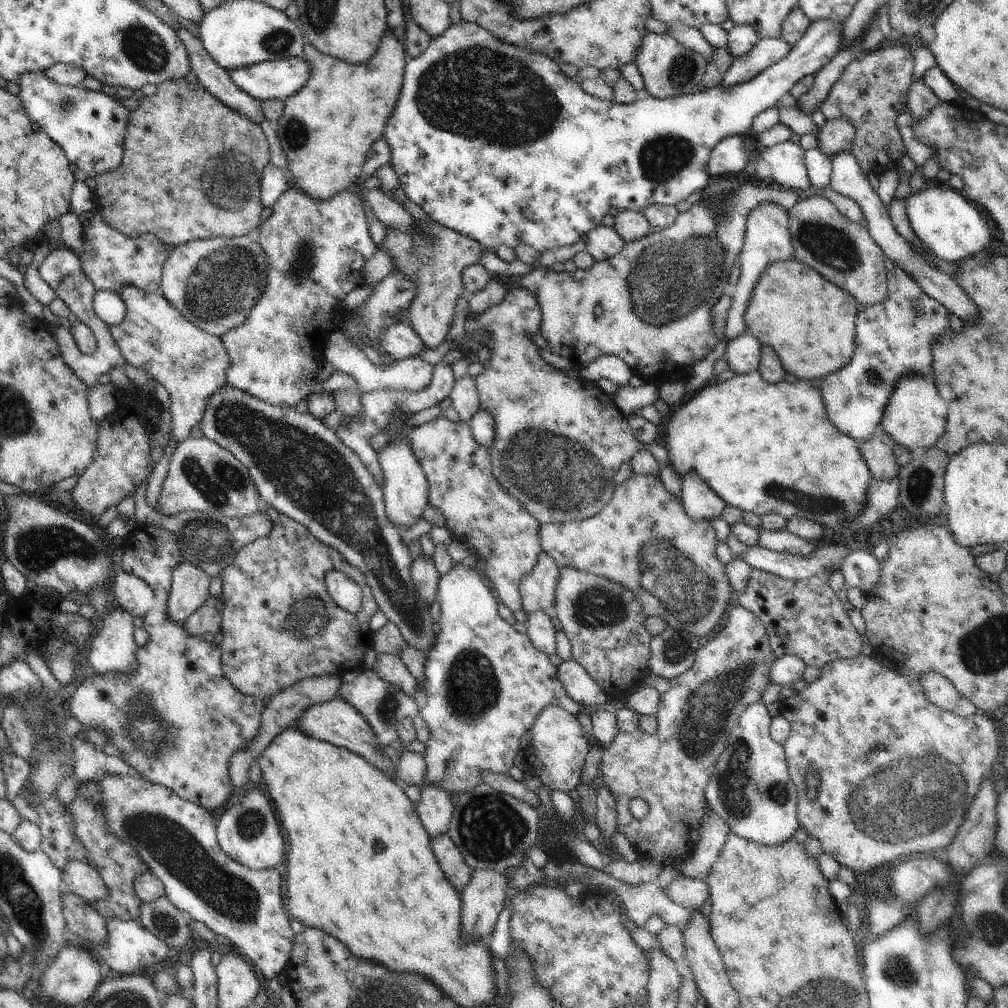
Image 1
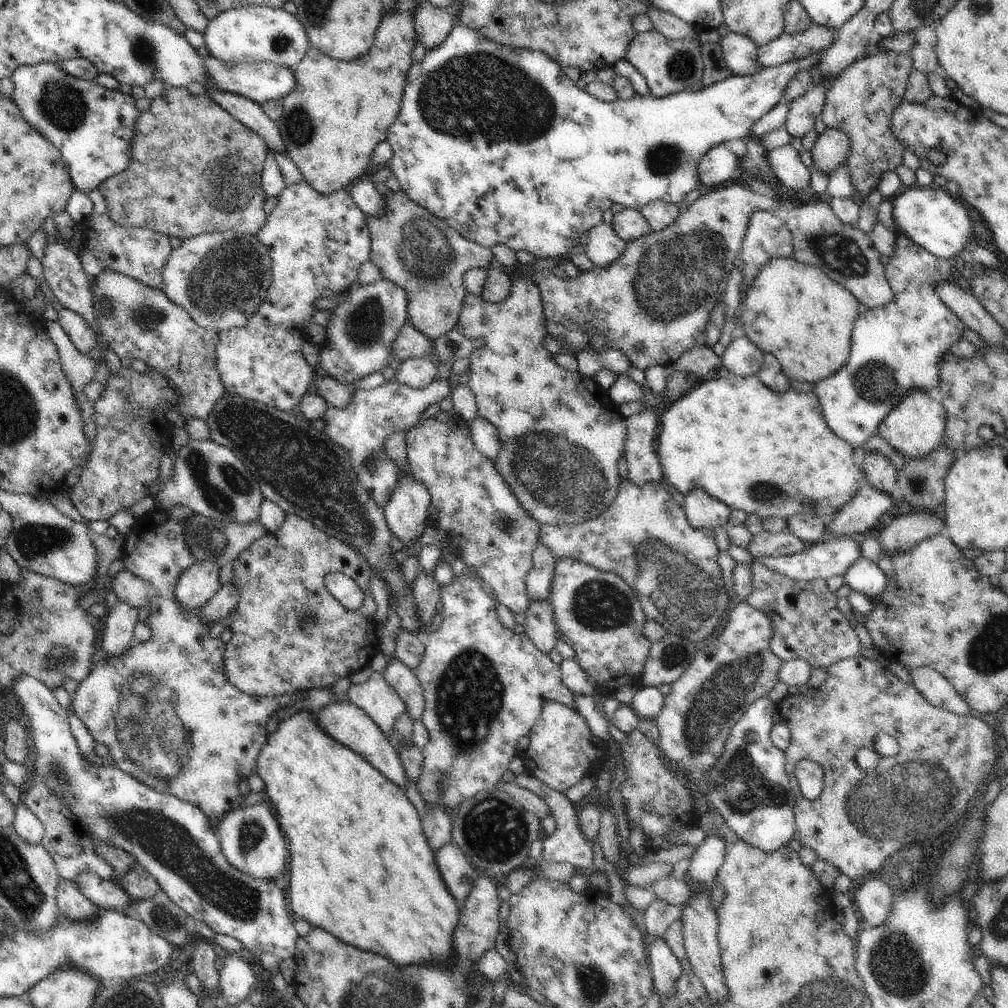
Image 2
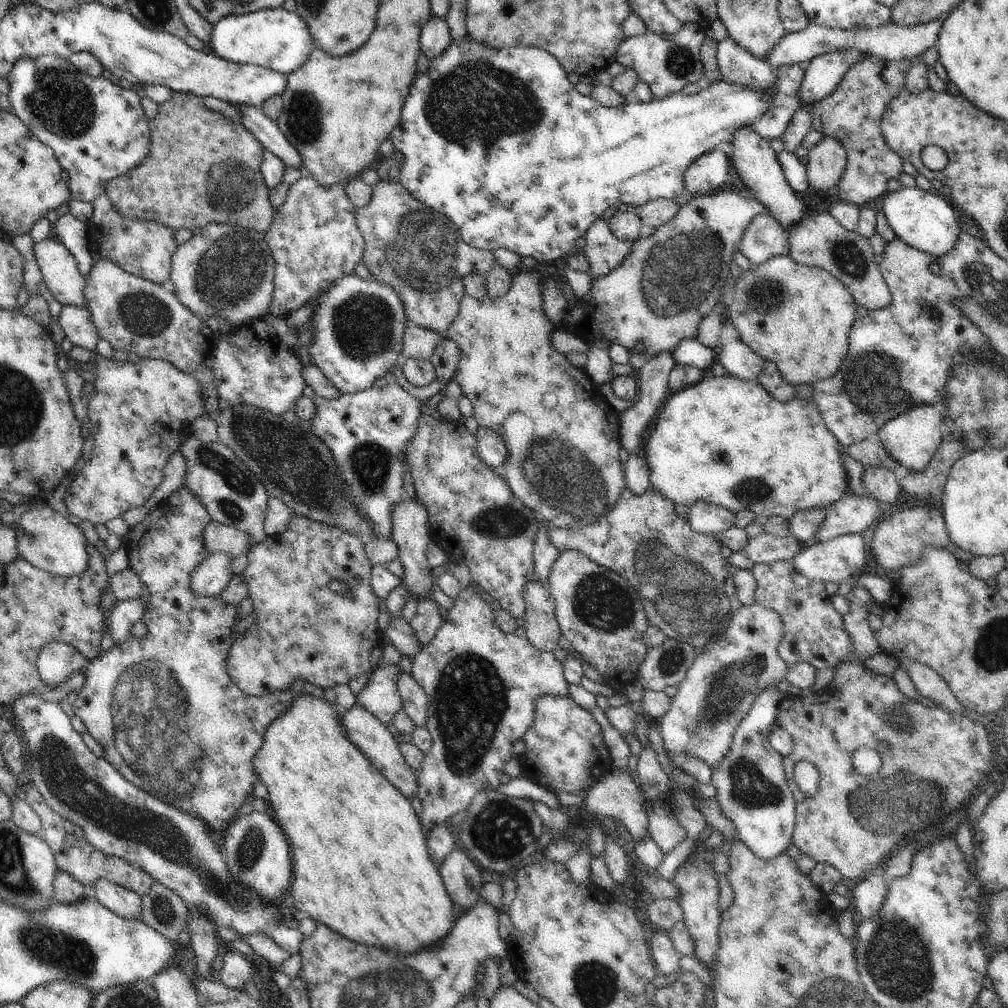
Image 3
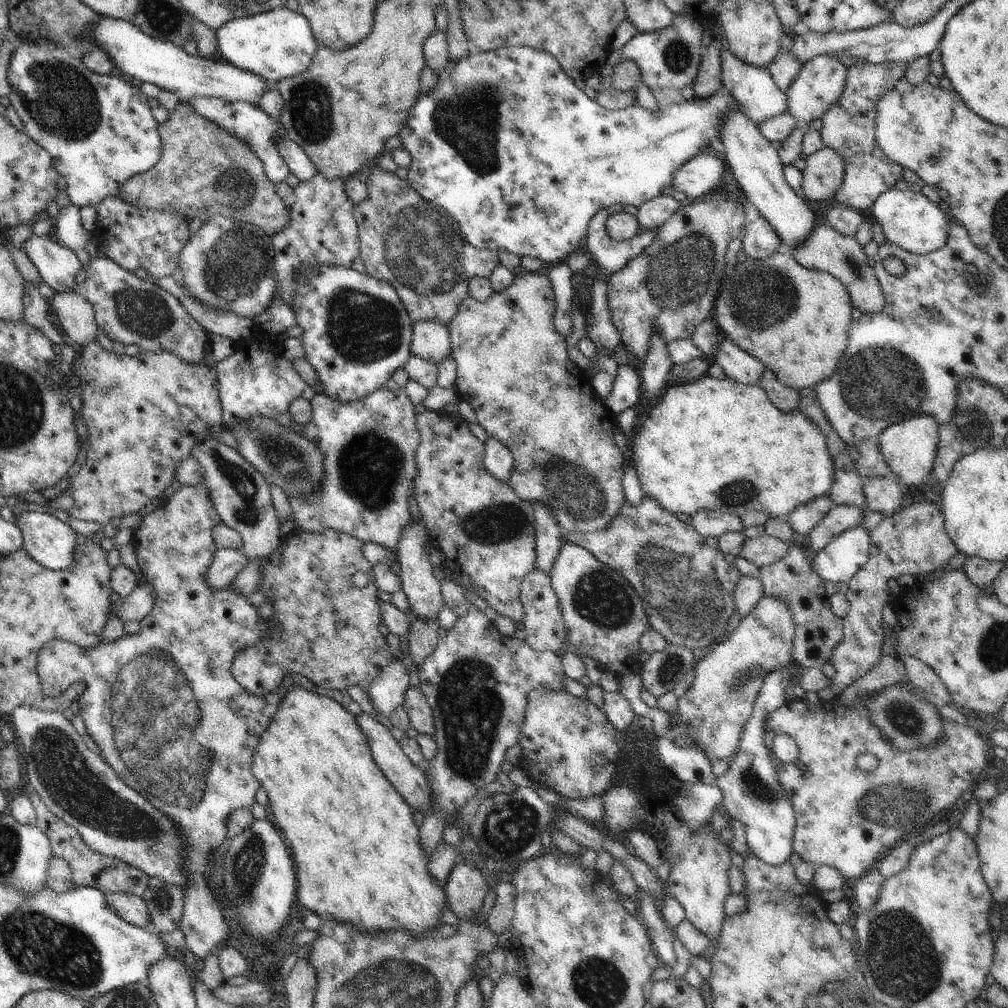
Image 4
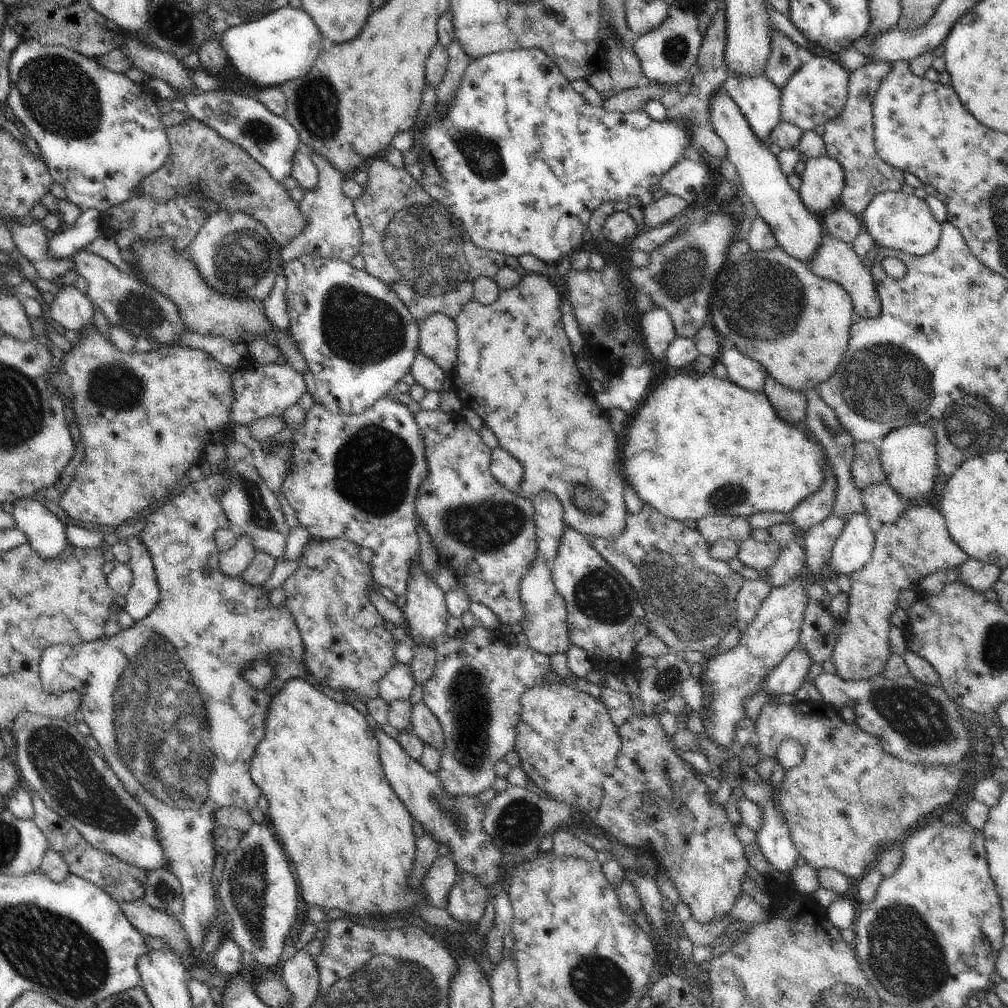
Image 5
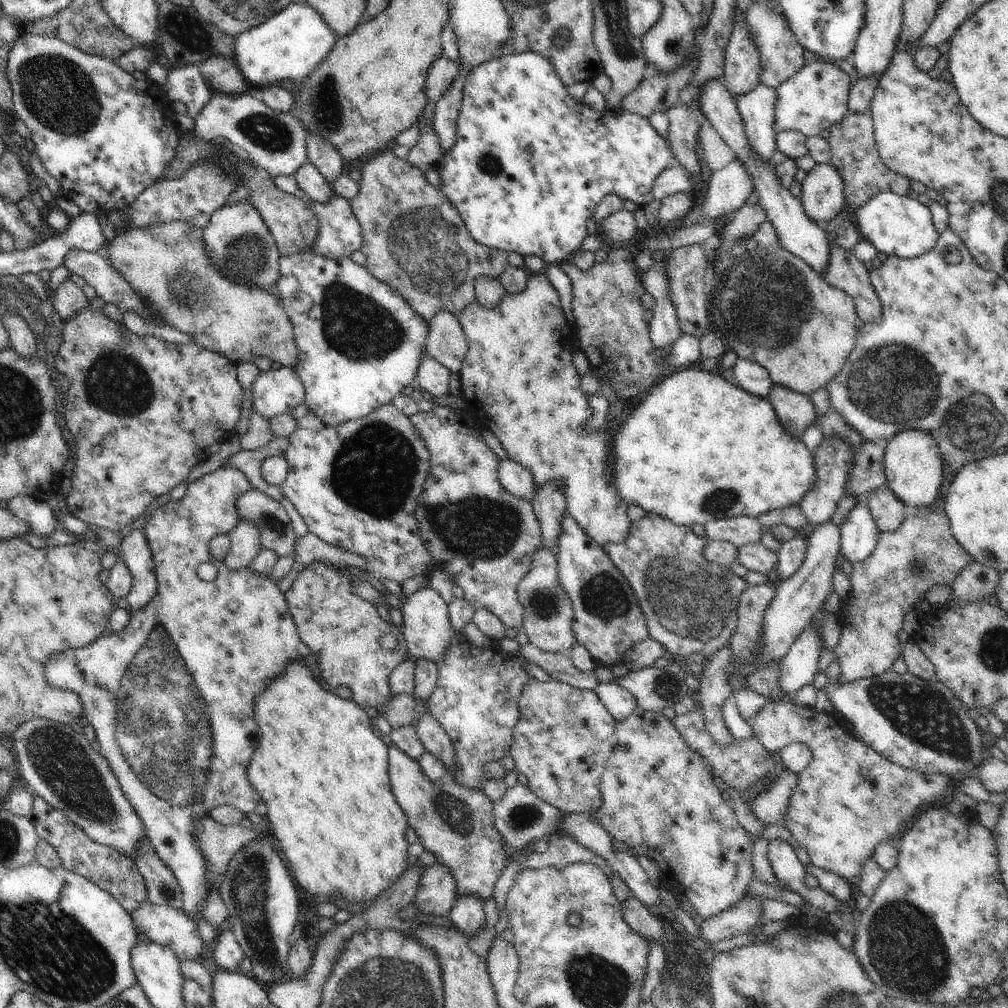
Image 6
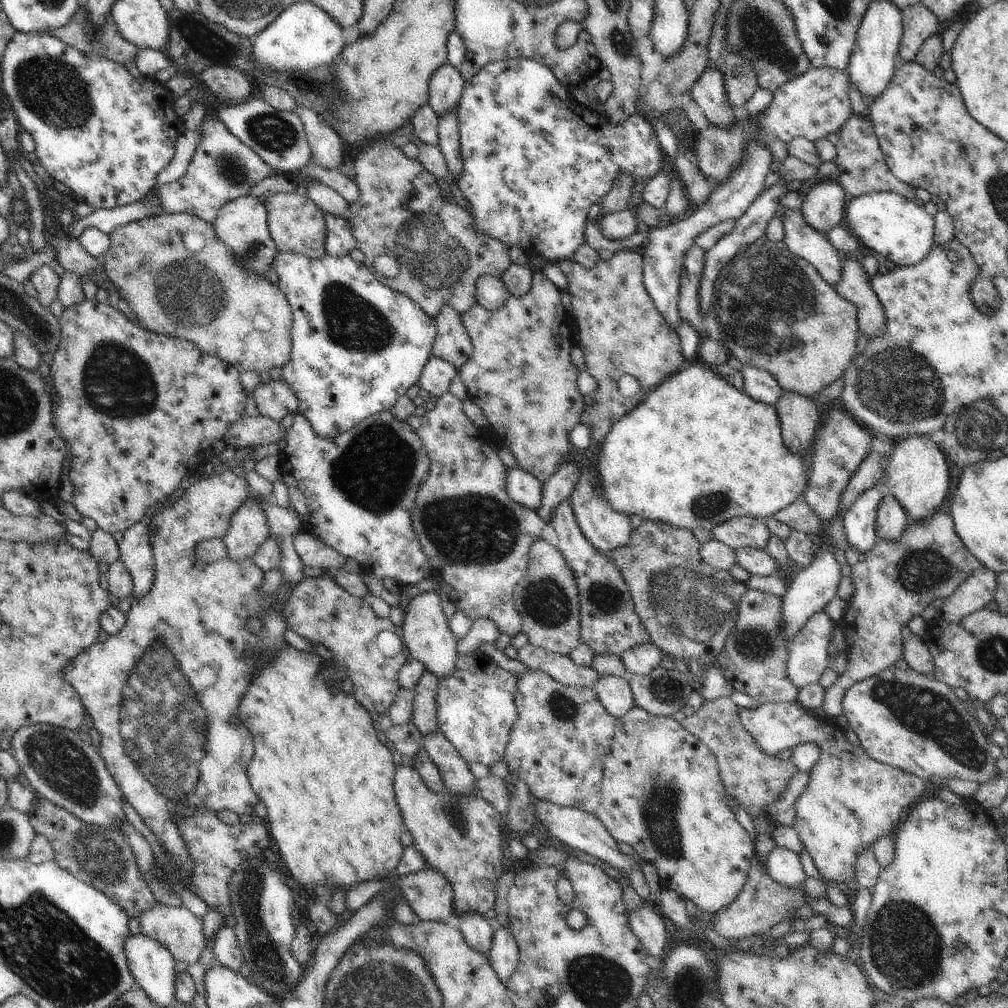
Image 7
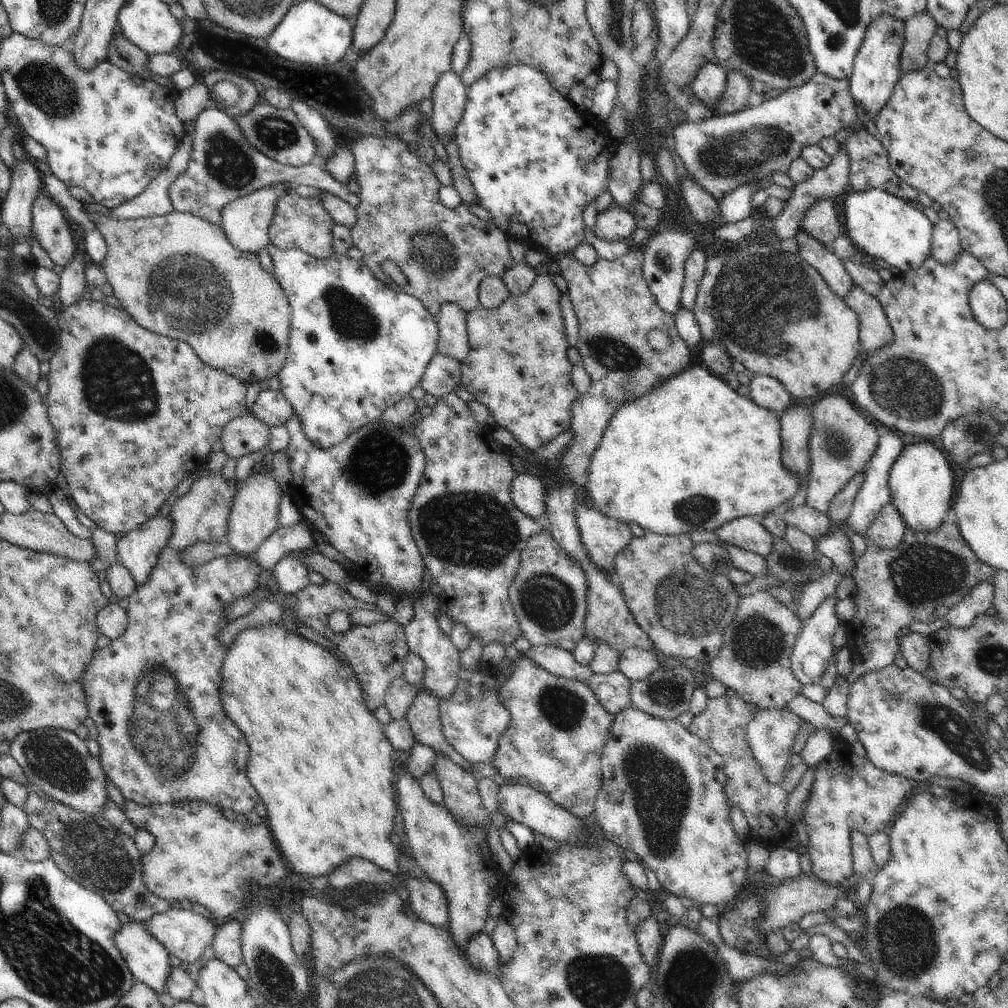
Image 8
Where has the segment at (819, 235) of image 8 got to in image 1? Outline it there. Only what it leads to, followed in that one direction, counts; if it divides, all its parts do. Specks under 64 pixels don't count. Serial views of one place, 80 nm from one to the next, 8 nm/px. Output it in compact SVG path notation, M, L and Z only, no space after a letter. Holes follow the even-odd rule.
M848 119L826 121L818 132L818 148L831 160L837 154L851 152L855 137L854 125Z

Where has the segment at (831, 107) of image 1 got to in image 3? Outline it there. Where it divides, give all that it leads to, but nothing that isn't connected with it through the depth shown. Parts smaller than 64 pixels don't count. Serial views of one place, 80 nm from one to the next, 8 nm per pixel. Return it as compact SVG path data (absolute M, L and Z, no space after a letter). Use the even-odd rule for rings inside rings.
M855 60L837 89L819 102L823 136L835 138L845 148L847 163L837 186L838 200L859 205L876 205L888 192L887 182L898 180L903 160L885 144L880 125L887 104L903 90L905 78L914 61Z

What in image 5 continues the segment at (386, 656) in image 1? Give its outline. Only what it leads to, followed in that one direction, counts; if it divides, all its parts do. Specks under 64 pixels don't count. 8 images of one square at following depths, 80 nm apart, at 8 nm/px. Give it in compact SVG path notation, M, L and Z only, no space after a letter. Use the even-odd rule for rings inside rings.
M424 703L413 705L412 714L413 733L423 740L424 744L442 754L445 751L445 736L440 721Z

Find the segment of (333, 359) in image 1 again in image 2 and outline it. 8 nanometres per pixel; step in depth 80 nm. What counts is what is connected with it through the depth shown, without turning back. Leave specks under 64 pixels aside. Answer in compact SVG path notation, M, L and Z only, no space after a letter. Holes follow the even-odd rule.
M413 358L401 362L401 368L392 381L408 385L412 389L425 389L437 378L438 366L430 358Z

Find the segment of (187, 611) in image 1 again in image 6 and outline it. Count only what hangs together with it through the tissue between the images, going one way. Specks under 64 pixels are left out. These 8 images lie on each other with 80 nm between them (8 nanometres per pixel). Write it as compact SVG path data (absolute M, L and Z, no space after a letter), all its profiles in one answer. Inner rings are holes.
M240 519L227 535L230 537L230 548L224 562L230 570L249 566L263 549L261 528L253 520Z

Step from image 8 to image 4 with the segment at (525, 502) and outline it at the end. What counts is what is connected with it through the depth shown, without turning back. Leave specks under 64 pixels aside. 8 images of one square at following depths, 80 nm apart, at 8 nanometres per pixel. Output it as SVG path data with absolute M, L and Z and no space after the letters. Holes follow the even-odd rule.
M490 437L485 444L484 466L487 471L502 482L510 482L513 470L515 469L515 460L513 454L498 442L494 437Z

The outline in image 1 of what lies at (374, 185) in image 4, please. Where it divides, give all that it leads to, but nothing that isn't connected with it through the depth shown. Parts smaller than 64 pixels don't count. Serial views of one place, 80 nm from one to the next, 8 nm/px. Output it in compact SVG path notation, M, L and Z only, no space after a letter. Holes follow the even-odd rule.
M414 218L413 227L401 231L387 227L386 237L377 246L393 260L395 270L411 279L415 285L415 295L409 308L408 322L416 334L425 342L425 350L436 348L445 340L456 314L457 300L463 287L461 274L470 265L480 263L484 254L482 243L444 227L433 219Z

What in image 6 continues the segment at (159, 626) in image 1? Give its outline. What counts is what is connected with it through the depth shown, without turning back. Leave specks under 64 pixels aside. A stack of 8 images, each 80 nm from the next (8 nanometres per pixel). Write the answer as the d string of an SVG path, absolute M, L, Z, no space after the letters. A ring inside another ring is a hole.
M222 466L213 473L207 474L196 482L188 484L185 495L177 501L165 499L155 514L147 519L144 528L149 547L151 548L155 562L155 573L157 576L157 591L150 603L144 608L130 612L129 623L118 632L106 637L98 637L93 643L81 649L67 650L63 653L54 653L48 659L45 667L47 681L56 688L76 692L83 704L83 716L85 716L95 728L95 738L100 742L99 753L109 762L114 776L118 779L124 796L130 801L134 812L143 822L145 834L150 839L153 849L172 870L177 878L183 894L183 908L188 918L196 922L198 906L206 904L209 895L205 881L205 860L198 846L195 836L195 826L198 820L208 815L212 809L220 805L230 805L241 810L245 815L258 806L261 800L260 794L252 786L247 777L247 768L255 753L258 742L260 742L260 730L256 728L252 720L253 702L255 698L274 680L292 659L305 659L311 656L311 650L299 637L297 626L292 614L287 607L284 592L279 589L270 576L257 573L252 567L245 566L238 570L230 570L228 565L212 558L209 551L210 541L216 535L228 534L239 521L237 500L251 489L251 483L244 473L234 466ZM202 562L212 563L217 567L217 577L212 581L204 581L198 577L198 566Z

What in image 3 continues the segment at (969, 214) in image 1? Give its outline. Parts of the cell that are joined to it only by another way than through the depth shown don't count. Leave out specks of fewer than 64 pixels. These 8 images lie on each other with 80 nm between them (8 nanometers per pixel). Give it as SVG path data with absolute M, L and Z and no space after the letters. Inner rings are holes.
M903 186L900 190L887 192L880 198L876 208L884 212L888 226L894 232L896 239L920 252L939 257L950 252L959 240L961 228L952 202L938 194L922 191L918 186Z

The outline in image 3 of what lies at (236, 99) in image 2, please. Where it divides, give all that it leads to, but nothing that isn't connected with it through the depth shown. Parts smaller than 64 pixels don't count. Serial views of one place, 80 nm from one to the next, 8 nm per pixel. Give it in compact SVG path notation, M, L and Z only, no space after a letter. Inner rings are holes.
M238 105L243 112L244 128L248 129L259 140L264 148L271 150L285 165L302 171L303 158L297 148L287 141L277 122L270 120L259 107Z

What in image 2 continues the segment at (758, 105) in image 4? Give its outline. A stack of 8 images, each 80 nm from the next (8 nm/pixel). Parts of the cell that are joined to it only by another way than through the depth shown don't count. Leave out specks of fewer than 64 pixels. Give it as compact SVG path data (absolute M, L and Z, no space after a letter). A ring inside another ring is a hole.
M730 32L719 44L732 76L751 77L763 69L757 59L757 46L747 36Z

